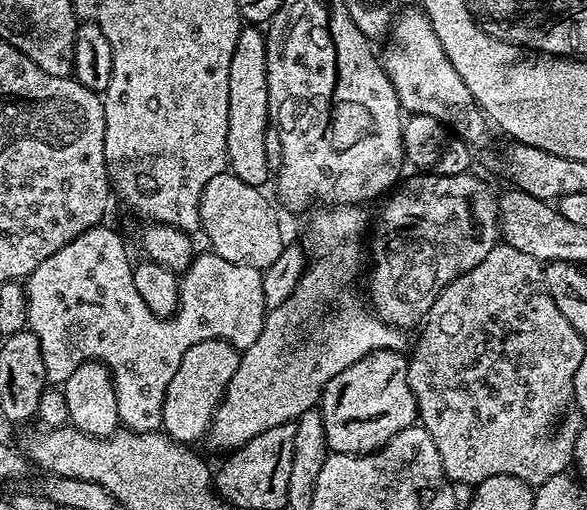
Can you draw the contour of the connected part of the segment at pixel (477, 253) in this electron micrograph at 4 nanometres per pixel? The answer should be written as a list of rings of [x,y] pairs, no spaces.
[[[435,173],[415,174],[389,194],[388,200],[375,216],[370,240],[372,259],[376,263],[368,281],[371,308],[382,321],[401,329],[414,328],[425,318],[436,296],[460,274],[476,267],[488,257],[501,238],[501,217],[498,195],[484,181],[472,173],[440,176]]]

